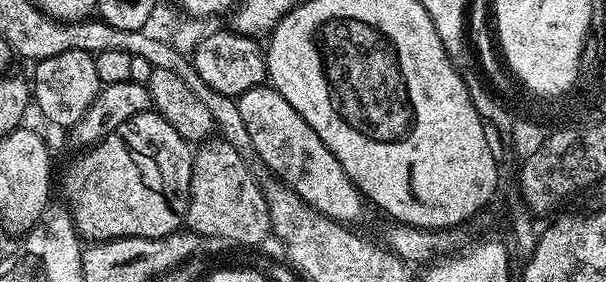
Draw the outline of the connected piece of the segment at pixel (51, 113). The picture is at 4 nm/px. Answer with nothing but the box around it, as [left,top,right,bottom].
[31,51,103,129]

